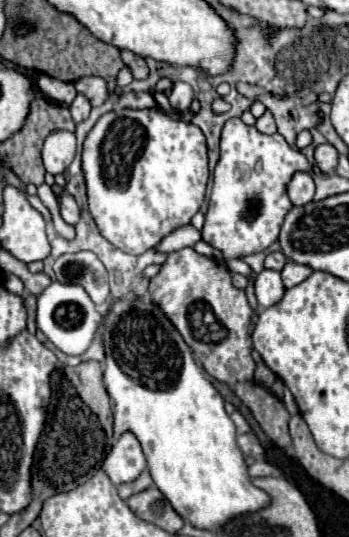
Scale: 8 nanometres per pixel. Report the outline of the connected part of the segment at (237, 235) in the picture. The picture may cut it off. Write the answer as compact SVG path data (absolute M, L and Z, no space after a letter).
M230 118L222 130L220 160L214 170L214 188L208 202L202 240L216 248L224 262L240 260L272 246L278 240L284 216L292 210L286 186L294 172L316 172L316 166L278 132L268 136L258 132L256 126L246 126L240 118Z

